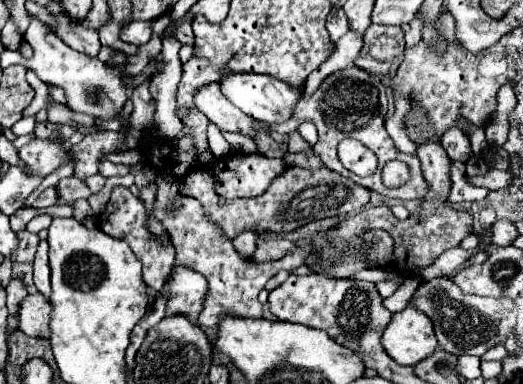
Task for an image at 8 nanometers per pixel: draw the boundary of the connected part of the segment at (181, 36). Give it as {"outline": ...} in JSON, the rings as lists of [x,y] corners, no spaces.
{"outline":[[[183,22],[183,24],[179,24],[177,26],[177,30],[175,30],[175,38],[181,42],[181,44],[189,44],[189,46],[193,46],[193,30],[191,30],[191,24],[189,22]]]}

